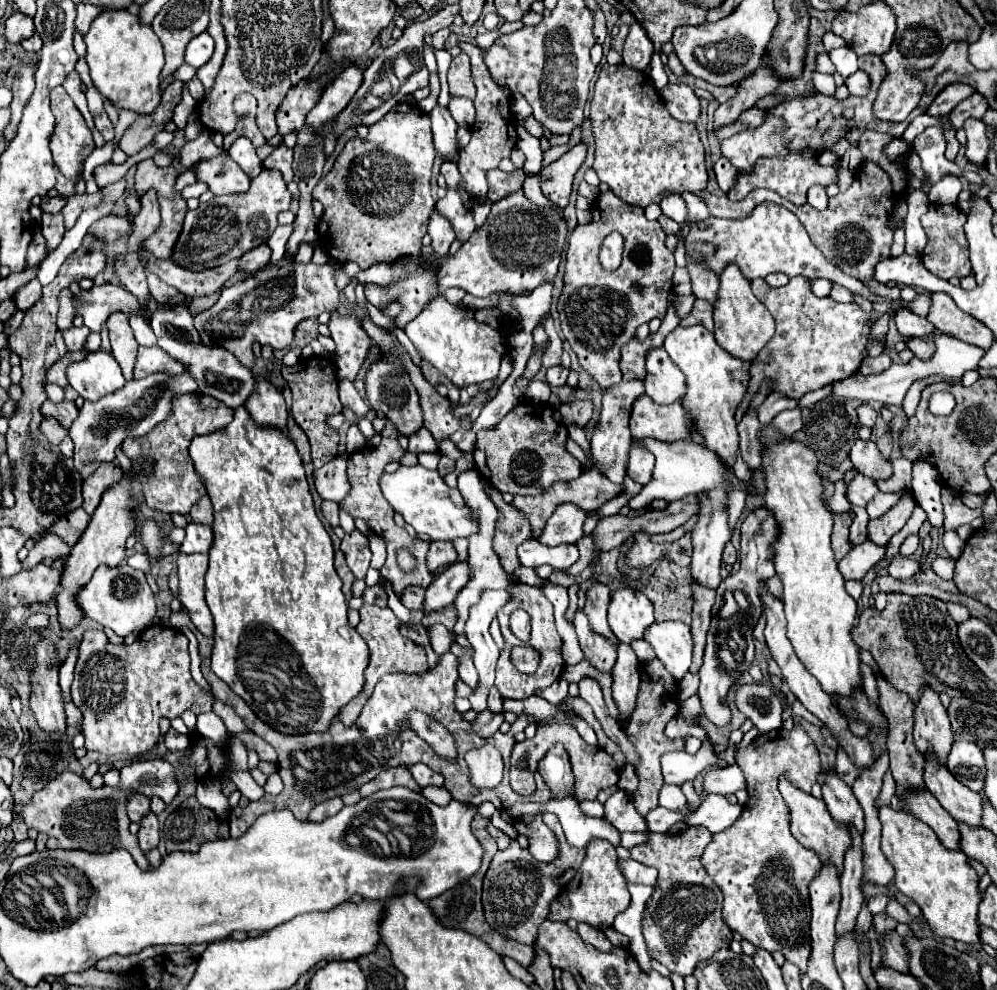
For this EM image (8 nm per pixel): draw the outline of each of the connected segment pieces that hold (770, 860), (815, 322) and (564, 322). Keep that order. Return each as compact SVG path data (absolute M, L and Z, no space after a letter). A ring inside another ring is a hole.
M795 725L791 731L779 729L759 735L745 751L735 753L735 761L745 773L749 801L731 827L713 835L701 863L725 895L723 921L755 947L783 953L803 973L811 955L811 939L807 939L811 921L807 885L819 871L821 859L791 835L789 811L777 783L785 771L797 787L811 787L821 771L819 753L811 737Z
M793 277L785 287L771 289L765 279L751 281L755 297L769 309L775 319L775 335L769 345L757 355L751 365L751 381L747 397L737 409L737 421L749 411L751 395L759 389L763 379L775 381L775 391L783 391L787 397L801 399L805 393L815 391L835 379L853 375L863 361L863 347L869 339L869 315L855 303L837 303L831 297L815 297L809 289L807 277Z
M611 191L601 193L595 199L591 215L593 215L593 221L589 225L577 225L569 237L569 249L565 259L565 287L559 295L557 311L561 319L561 331L569 341L571 349L575 351L579 365L599 383L601 391L607 391L607 387L621 381L619 359L621 359L623 343L627 343L627 339L633 337L639 325L649 323L653 317L659 317L659 319L665 317L667 299L669 299L669 293L673 291L671 279L675 271L675 259L665 247L667 235L661 229L661 225L657 221L647 221L643 215L643 209L623 203ZM611 231L617 231L623 235L625 251L623 251L623 263L619 265L619 269L605 271L599 263L599 247Z

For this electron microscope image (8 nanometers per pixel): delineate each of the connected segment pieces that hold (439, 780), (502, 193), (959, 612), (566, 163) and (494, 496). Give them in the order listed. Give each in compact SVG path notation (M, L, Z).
M417 763L409 767L413 779L419 783L419 787L427 787L427 785L435 785L435 787L443 787L443 777L435 771L431 771L427 765Z
M519 167L511 173L505 173L501 169L491 169L489 171L489 195L487 197L491 197L491 201L497 203L515 191L521 191L523 181L525 181L525 175Z
M949 601L949 603L947 603L947 609L949 609L949 615L951 615L957 623L969 619L969 611L967 611L967 607L961 605L961 603L953 603L953 601Z
M577 143L563 157L559 157L557 161L549 163L547 167L543 167L539 171L543 195L551 203L555 203L559 209L565 209L569 205L573 179L575 179L575 173L579 171L579 167L583 165L585 157L587 157L587 145Z
M485 481L485 493L497 507L497 525L495 525L495 535L493 535L493 549L501 561L501 567L505 573L513 575L513 571L521 565L517 557L517 547L531 539L531 529L529 523L525 523L517 511L501 499L501 493L495 491L487 481Z

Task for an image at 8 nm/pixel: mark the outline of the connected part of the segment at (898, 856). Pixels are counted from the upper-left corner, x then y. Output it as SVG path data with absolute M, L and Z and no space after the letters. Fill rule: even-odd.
M881 807L879 819L883 823L881 851L895 867L895 885L897 889L911 897L923 911L929 927L939 937L951 937L965 943L979 941L979 923L977 923L977 873L969 865L969 857L963 851L951 851L939 843L937 835L923 821L907 815L907 811Z

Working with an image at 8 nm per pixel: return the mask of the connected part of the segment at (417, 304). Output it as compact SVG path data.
M409 265L411 275L405 281L397 281L393 285L367 285L365 287L365 295L367 301L371 301L371 305L375 305L377 309L383 309L387 303L391 301L399 301L403 305L403 313L395 319L397 327L405 327L407 321L415 319L415 315L419 315L419 311L433 299L439 295L437 287L435 287L435 271L434 269L417 269L413 265Z

